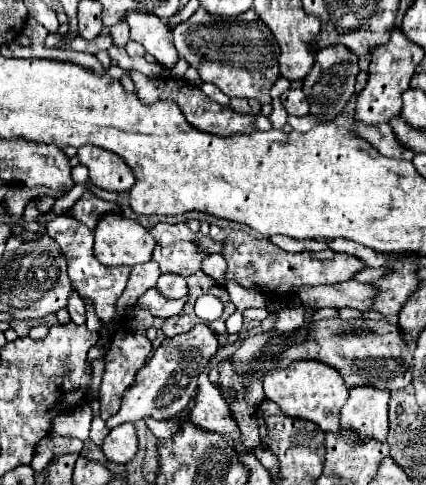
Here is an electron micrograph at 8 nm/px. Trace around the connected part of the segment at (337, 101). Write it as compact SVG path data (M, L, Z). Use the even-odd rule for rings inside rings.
M327 47L315 55L315 65L309 71L309 75L303 79L303 93L307 95L309 111L313 115L319 115L321 123L333 121L349 103L349 99L355 91L353 89L355 77L359 73L357 61L359 61L359 57L353 55L351 51L345 51L345 47ZM325 109L331 109L331 111L325 111Z

